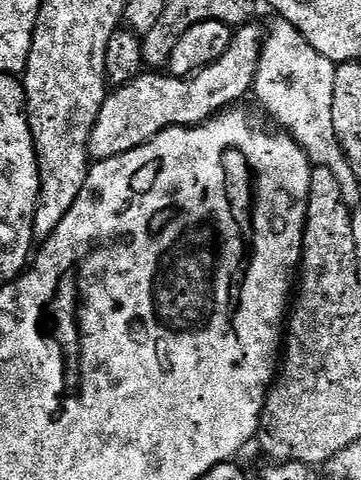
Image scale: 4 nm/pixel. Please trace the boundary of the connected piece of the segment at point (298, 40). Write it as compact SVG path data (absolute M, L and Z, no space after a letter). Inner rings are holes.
M276 20L272 30L267 31L264 50L260 53L260 63L256 73L254 98L268 109L268 114L295 138L296 143L304 149L309 163L313 167L325 165L326 158L316 151L316 142L304 129L311 122L320 122L324 128L334 124L334 76L336 66L326 56L319 54L289 22Z

